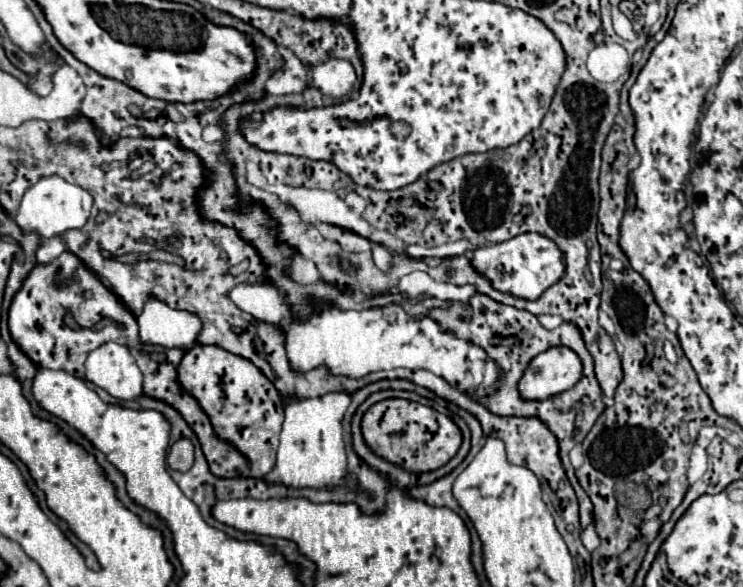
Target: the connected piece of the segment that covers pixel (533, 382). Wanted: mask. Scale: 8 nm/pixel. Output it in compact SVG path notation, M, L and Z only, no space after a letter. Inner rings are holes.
M552 347L536 355L524 371L518 391L524 401L544 401L568 391L582 377L582 363L568 347Z

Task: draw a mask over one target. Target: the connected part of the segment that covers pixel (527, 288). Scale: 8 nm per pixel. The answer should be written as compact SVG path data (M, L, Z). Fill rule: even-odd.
M522 233L510 241L476 249L472 257L472 267L482 277L486 277L496 291L510 293L520 299L538 299L564 275L562 253L548 237L542 237L538 233Z

